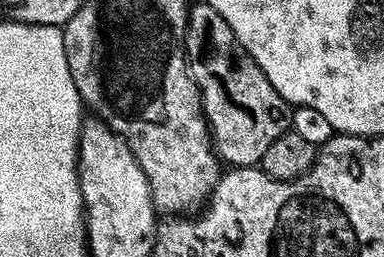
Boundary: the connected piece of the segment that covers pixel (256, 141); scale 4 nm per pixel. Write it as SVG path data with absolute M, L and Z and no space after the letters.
M256 63L242 66L246 74L226 74L226 86L234 86L234 94L222 94L218 82L206 82L206 94L202 98L202 112L210 127L215 151L223 163L231 167L258 166L264 152L280 135L290 130L288 104L272 88L264 72Z

